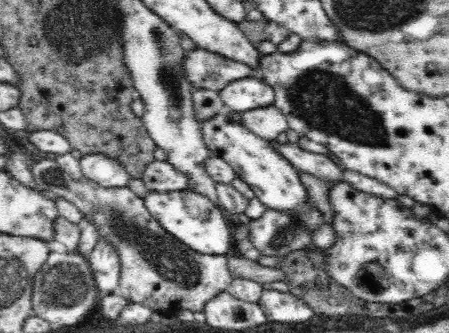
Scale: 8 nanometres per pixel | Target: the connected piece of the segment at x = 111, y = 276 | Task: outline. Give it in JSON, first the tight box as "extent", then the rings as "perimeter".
{"extent":[87,241,120,295],"perimeter":[[[98,241],[91,254],[87,255],[89,267],[95,280],[98,293],[111,295],[116,293],[120,278],[120,269],[115,252],[111,245]]]}

